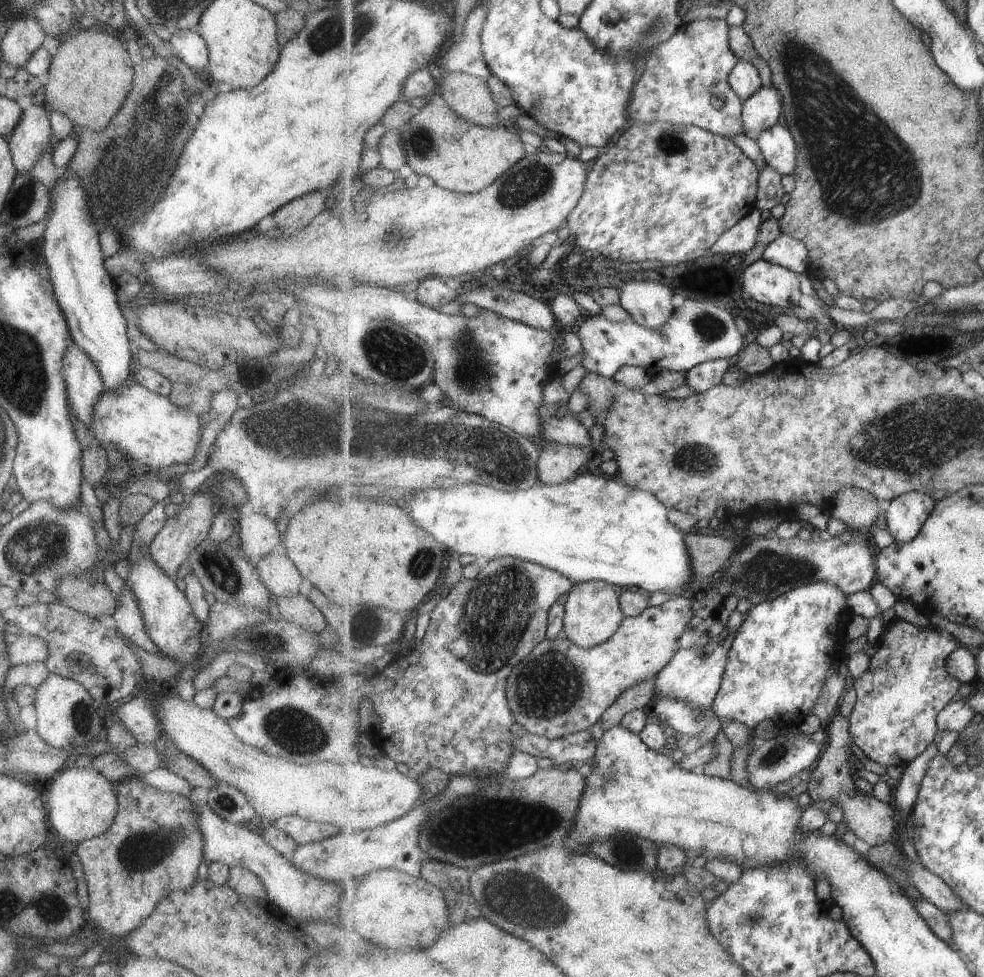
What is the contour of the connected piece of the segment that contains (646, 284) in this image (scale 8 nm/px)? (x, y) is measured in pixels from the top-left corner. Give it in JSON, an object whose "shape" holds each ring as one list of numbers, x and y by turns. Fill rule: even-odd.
{"shape":[[632,280,625,284,623,288,620,288,620,290,621,305,633,316,633,321,653,326,657,330,657,328,663,328,669,322,669,318,675,314,676,308,673,308,673,304,671,304,674,294,669,286,649,282,649,280]]}

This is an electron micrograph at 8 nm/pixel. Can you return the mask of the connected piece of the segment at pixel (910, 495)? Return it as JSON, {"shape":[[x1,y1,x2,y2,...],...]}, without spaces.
{"shape":[[906,492,886,504,886,520,890,535,901,544,915,540,931,516,936,498,926,492]]}

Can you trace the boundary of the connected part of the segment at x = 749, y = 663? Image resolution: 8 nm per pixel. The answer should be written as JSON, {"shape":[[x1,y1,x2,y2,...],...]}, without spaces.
{"shape":[[815,582,794,588,775,600,752,605,735,633,722,687,713,710,721,720,733,720,755,728,763,720,774,720,783,730,799,724,804,717,814,714,815,704,823,694,827,676,838,662,847,660,842,643,851,612,845,605,847,594,829,582]]}

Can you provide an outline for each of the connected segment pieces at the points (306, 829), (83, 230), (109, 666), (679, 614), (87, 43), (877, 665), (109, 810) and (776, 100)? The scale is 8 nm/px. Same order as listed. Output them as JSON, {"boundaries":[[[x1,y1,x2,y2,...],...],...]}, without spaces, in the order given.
{"boundaries":[[[295,815,280,816,271,822,275,828,288,834,298,845,310,842,321,842,339,832,337,826,329,823,318,823,299,818]],[[58,171,55,186,51,188,50,205,51,210,47,216,45,230,43,230,41,250,43,250,43,258,47,272,49,272,55,300,63,311,72,342,75,342,93,362,93,366,97,368,103,380,104,390,117,390,119,386,126,386,131,379,129,365,133,361,130,349,132,342,125,335,126,324,116,299,116,285,103,266,104,258,97,240,98,230,93,228,93,220,85,204,85,190,81,188,79,180,75,176,65,176,62,171]],[[37,601,30,606,17,608,17,616,15,616,12,624,22,634,35,635,37,638,41,638,44,644,47,644,47,650,49,650,49,656,44,660,49,673,77,681,87,690,97,706,107,706,107,704,117,702,117,700,121,700,129,694,134,696,140,693,139,684,144,675,138,658,127,646,129,641,116,629,106,628,98,619,85,616,85,614,81,614,61,602,40,603]],[[681,594,680,597,669,598,662,605,647,608,643,614,635,618,626,617,622,627,615,632,615,636,591,648,583,648,564,635,557,640,546,639,538,644,535,650,515,668,507,681,507,694,517,723,529,733,545,736,551,740,577,734,597,724,602,720,607,708,611,708,623,692,641,684,651,676,657,676,678,654,679,639,695,618,693,601,694,597]],[[87,28,62,38,44,81,45,107,63,113,79,131,105,130,132,85,133,61,121,36,110,29]],[[899,618,884,627,876,645,878,651,870,657,867,672,853,682,857,699,849,716,853,742,869,759,886,766,906,767,933,743,935,734,939,732,939,714,951,701,958,698,959,688,962,687,961,682,947,670,948,659,960,645,957,638,944,629,919,628]],[[69,765,57,774,47,790,47,822,65,842,83,843,84,840,103,834,115,818,117,798,115,783,95,772,90,765,75,767]],[[772,81,767,86,763,85,749,100,744,100,743,124,746,125,746,134,757,139,760,133,777,125,779,116,783,115,781,102,783,102,783,96]]]}

